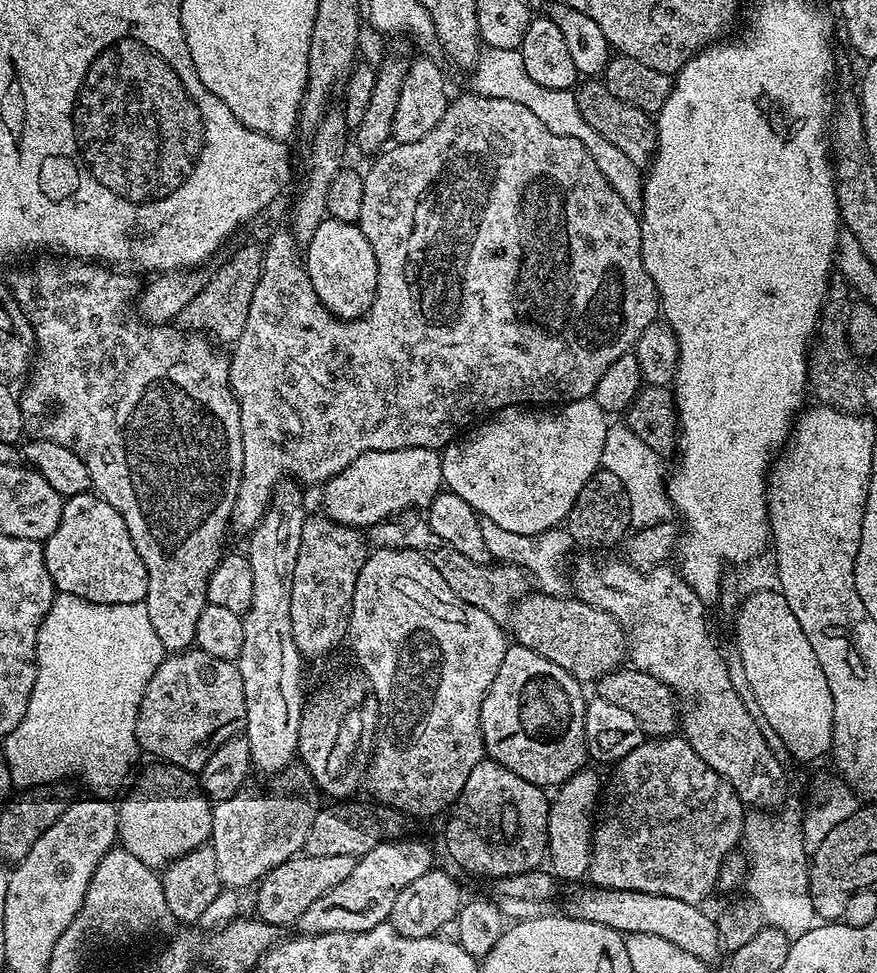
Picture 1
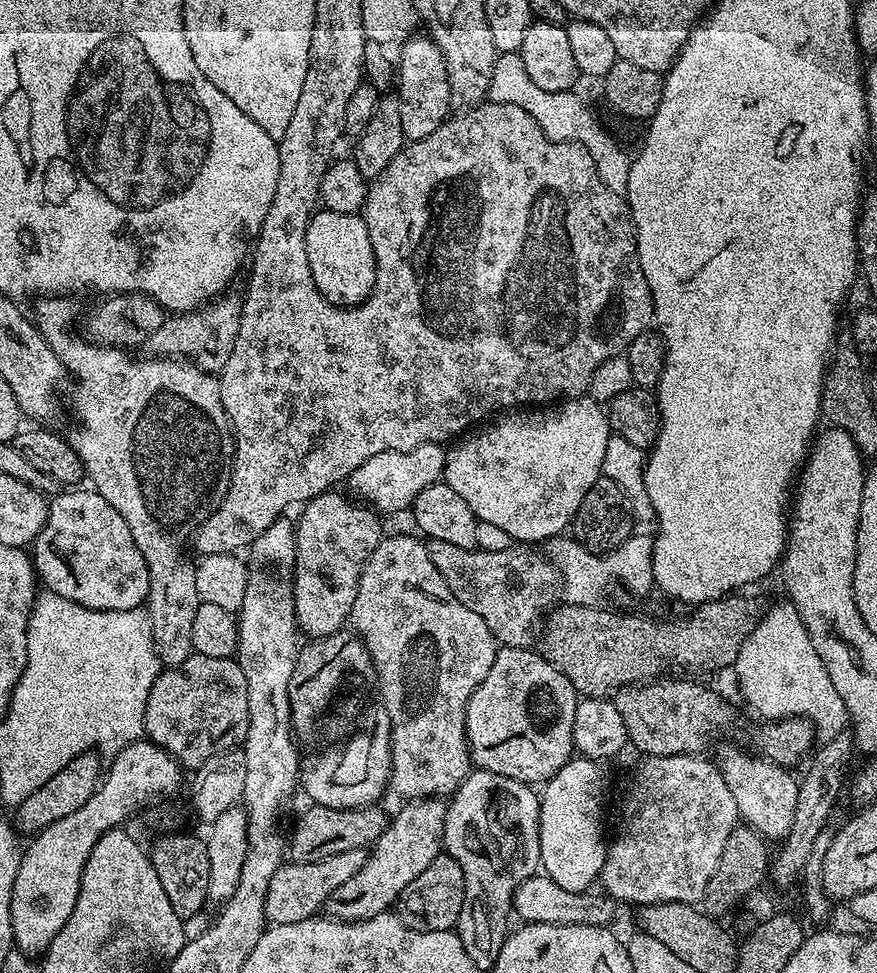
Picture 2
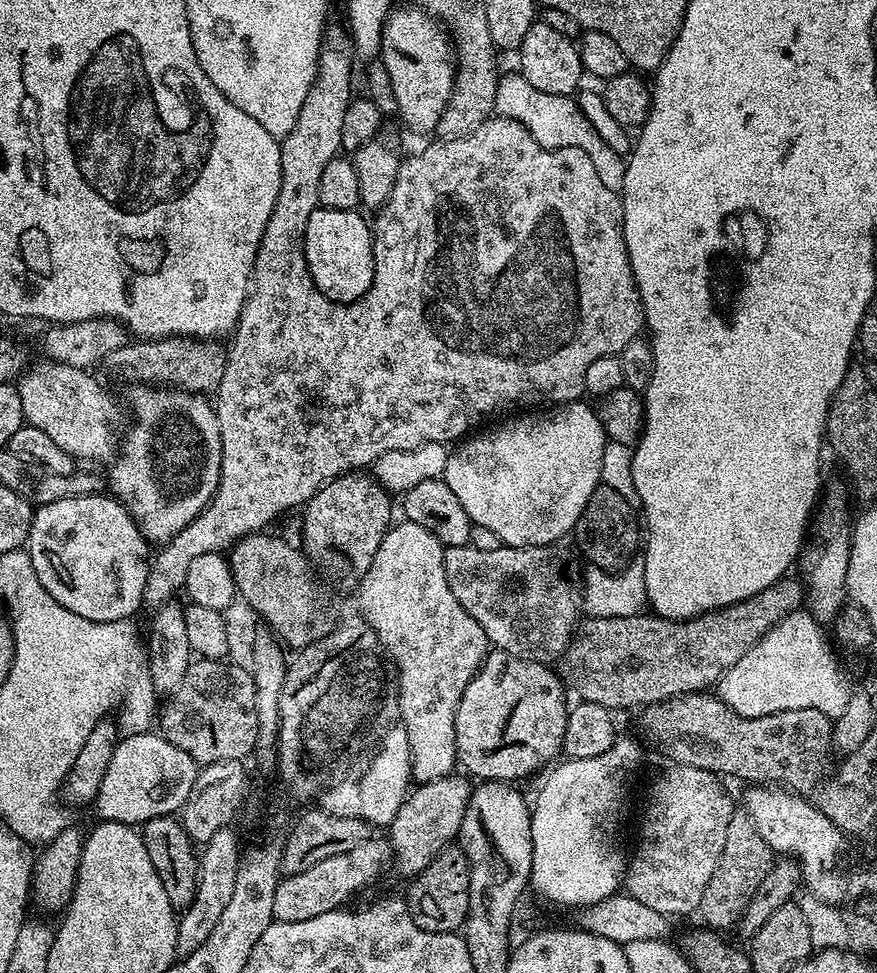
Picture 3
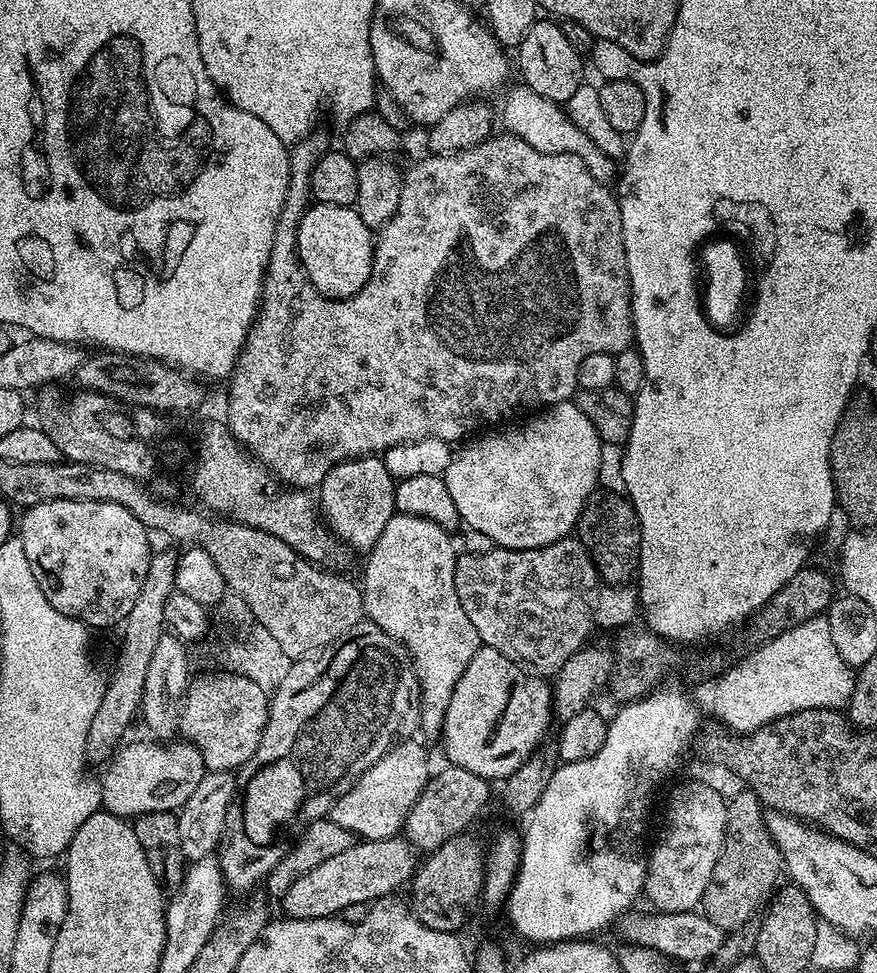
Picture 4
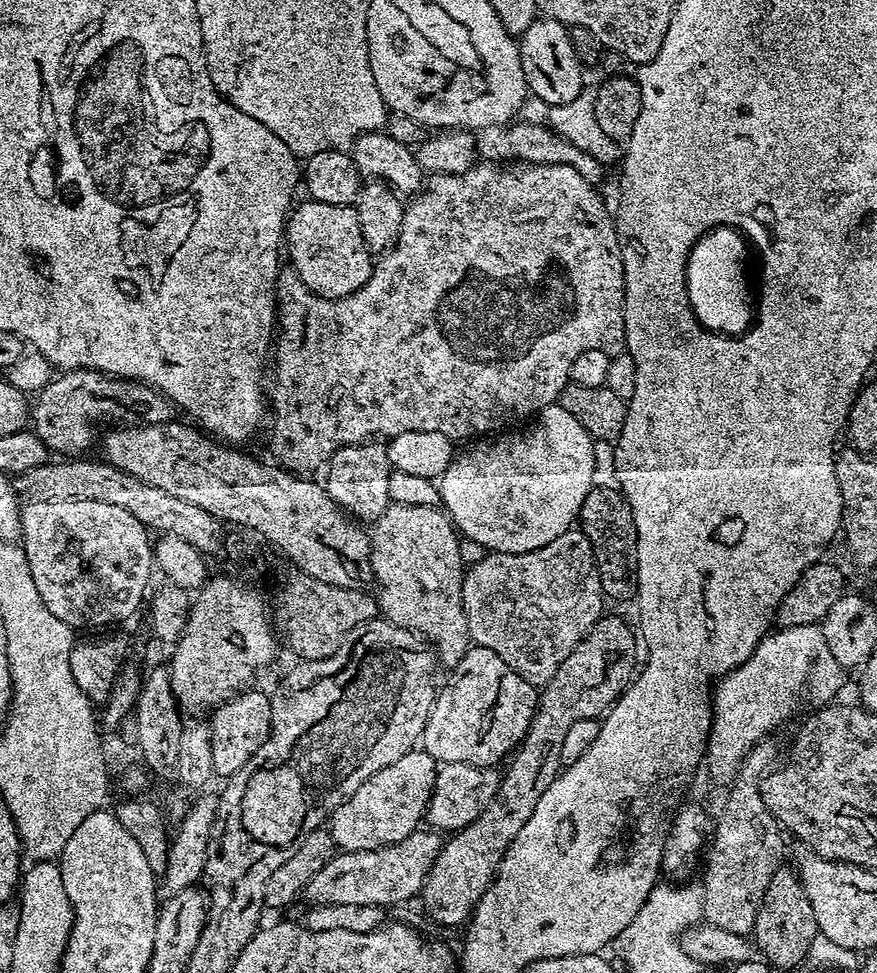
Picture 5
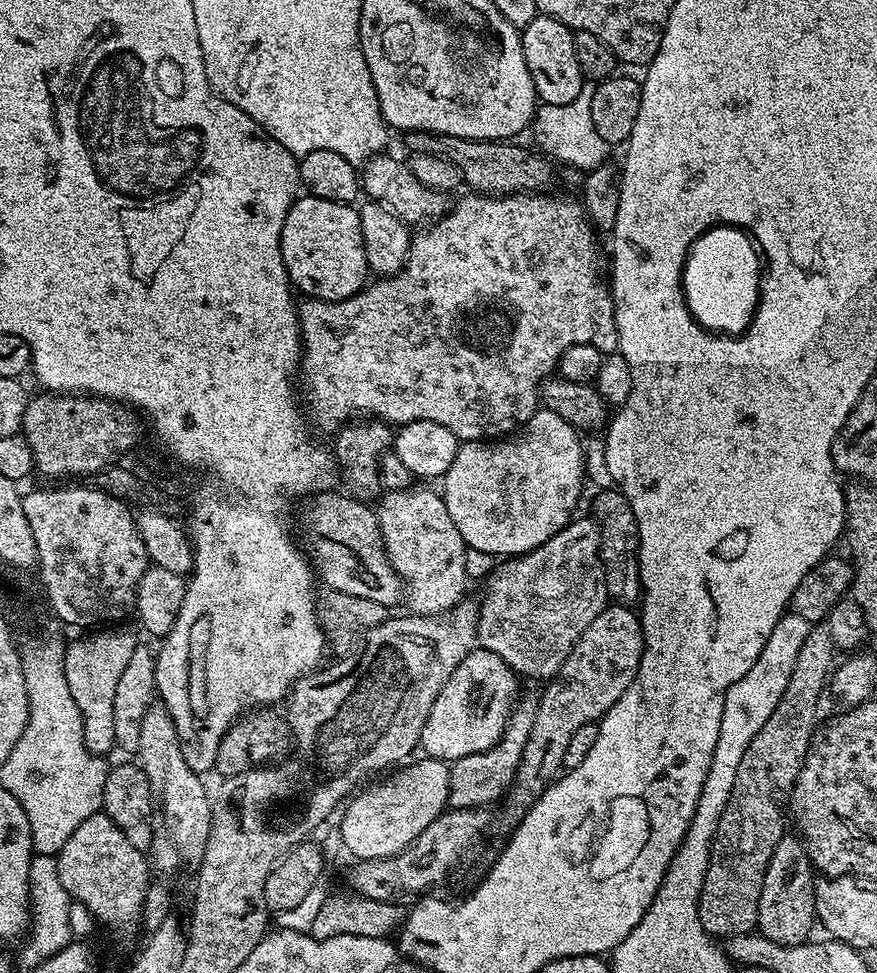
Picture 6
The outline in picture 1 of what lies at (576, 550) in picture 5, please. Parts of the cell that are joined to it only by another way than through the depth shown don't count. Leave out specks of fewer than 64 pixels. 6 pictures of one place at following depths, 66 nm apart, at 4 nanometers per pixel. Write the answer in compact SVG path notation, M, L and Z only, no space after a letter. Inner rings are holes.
M395 519L384 520L381 524L374 524L367 529L366 540L373 549L377 548L409 548L415 552L420 552L446 578L446 586L454 590L462 602L470 602L470 606L478 606L478 610L486 610L490 618L501 622L507 621L512 615L513 606L530 591L530 577L528 573L523 572L516 564L501 564L499 562L489 562L479 564L470 562L470 558L465 558L463 554L458 554L450 542L438 538L434 530L426 522L420 524L408 524L403 528L402 525L396 524Z

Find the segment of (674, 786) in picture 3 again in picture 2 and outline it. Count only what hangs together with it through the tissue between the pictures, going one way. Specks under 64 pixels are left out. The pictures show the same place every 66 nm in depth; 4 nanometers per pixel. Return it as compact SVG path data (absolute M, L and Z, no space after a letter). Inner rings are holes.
M700 754L691 756L644 756L632 776L624 809L620 812L620 825L607 841L608 853L600 871L599 887L617 902L643 906L662 902L682 902L699 905L706 894L718 858L726 847L726 838L737 828L740 820L738 802L730 794L719 767Z

